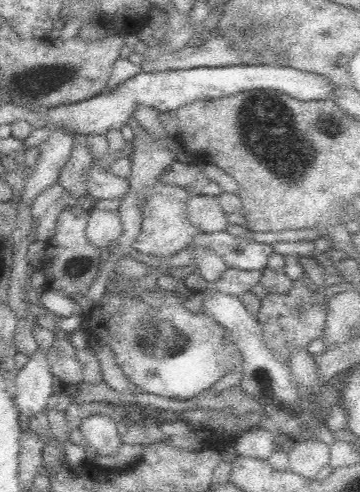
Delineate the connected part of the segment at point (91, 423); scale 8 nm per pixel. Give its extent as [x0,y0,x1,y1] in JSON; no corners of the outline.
[80,413,122,456]

